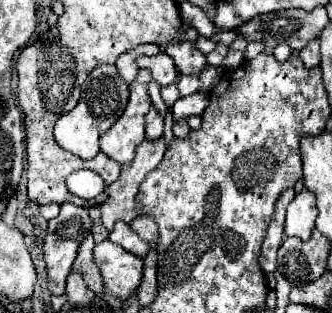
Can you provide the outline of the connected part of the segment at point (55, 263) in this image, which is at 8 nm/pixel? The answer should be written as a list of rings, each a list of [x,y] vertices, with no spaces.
[[[65,202],[61,206],[61,212],[57,218],[49,220],[49,230],[47,230],[47,238],[43,244],[43,254],[45,254],[45,262],[47,262],[47,274],[49,274],[49,292],[59,296],[65,294],[65,278],[69,276],[73,262],[77,258],[77,250],[81,246],[81,242],[87,238],[87,234],[91,234],[91,218],[87,208],[75,206],[71,202]]]

